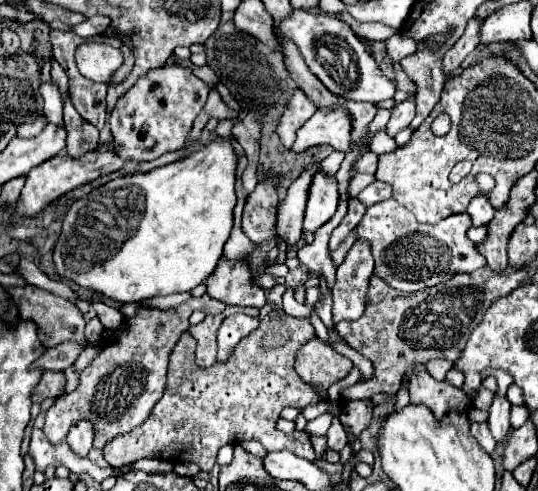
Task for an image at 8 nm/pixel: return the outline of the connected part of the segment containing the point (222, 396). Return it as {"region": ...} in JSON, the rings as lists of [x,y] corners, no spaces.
{"region":[[[270,312],[260,320],[260,326],[250,336],[238,342],[238,348],[226,362],[210,368],[200,368],[194,362],[196,341],[188,332],[180,336],[168,368],[168,384],[162,400],[150,412],[150,420],[134,428],[134,432],[116,436],[102,448],[110,466],[132,464],[140,458],[160,458],[170,462],[194,462],[202,472],[210,472],[216,464],[216,454],[224,444],[236,444],[244,438],[254,438],[272,450],[288,450],[310,462],[316,460],[309,434],[294,431],[284,434],[276,428],[280,410],[294,406],[298,410],[308,404],[318,404],[320,396],[294,372],[296,352],[306,340],[316,336],[308,318],[294,318],[286,312]]]}

